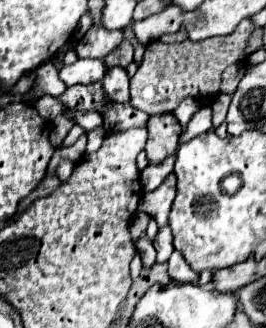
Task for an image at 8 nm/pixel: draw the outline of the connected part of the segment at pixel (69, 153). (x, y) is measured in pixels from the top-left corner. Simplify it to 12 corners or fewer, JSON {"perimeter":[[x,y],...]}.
{"perimeter":[[81,135],[71,147],[56,150],[47,173],[57,173],[61,159],[77,163],[85,155],[87,137]]}

